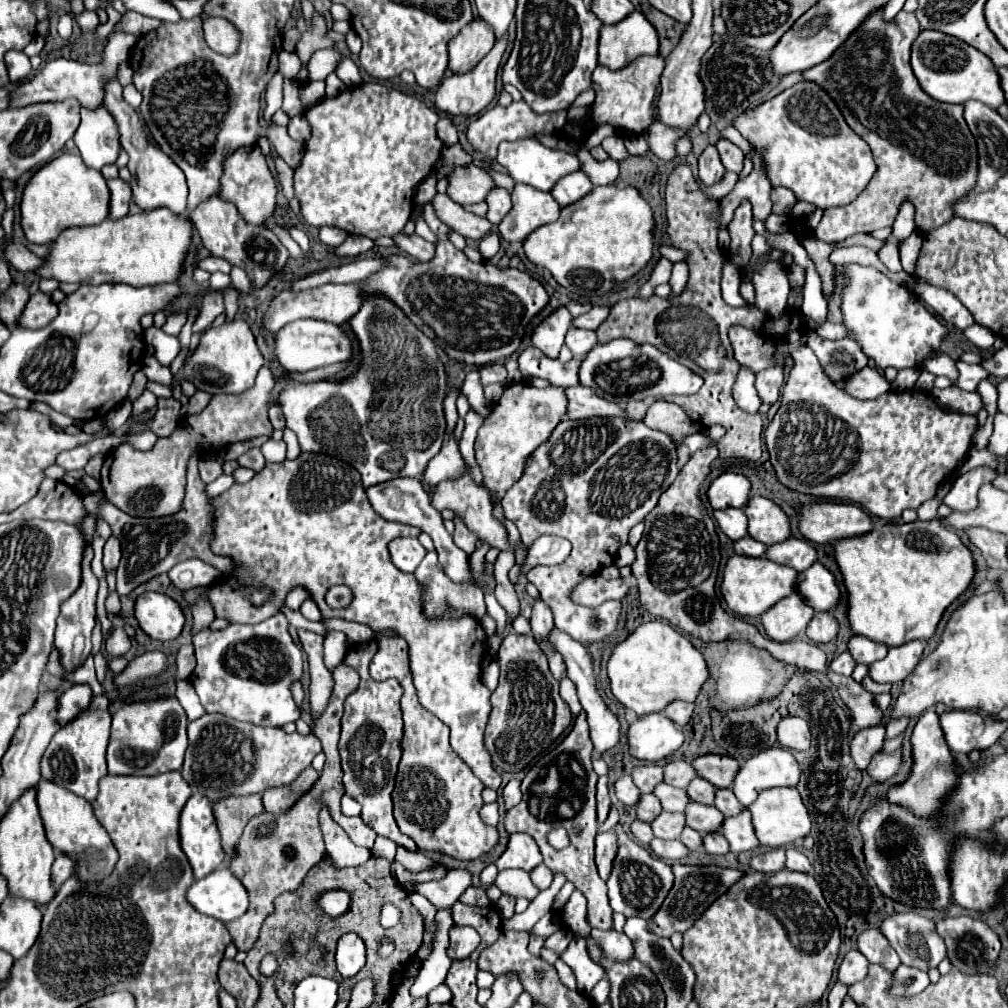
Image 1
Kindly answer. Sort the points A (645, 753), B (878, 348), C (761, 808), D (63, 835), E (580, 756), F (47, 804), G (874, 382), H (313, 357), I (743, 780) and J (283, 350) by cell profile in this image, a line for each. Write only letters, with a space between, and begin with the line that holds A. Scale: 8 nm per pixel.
A
B
C
D F
E
G
H J
I

